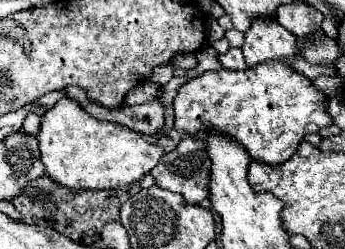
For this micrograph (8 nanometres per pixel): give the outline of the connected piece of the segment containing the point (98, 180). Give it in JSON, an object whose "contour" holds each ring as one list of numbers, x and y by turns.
{"contour":[[60,99,46,111,38,131,38,141,40,161,46,175,66,189,104,191,140,183,164,155,158,145,146,143,140,133,120,123,94,119,74,99]]}

